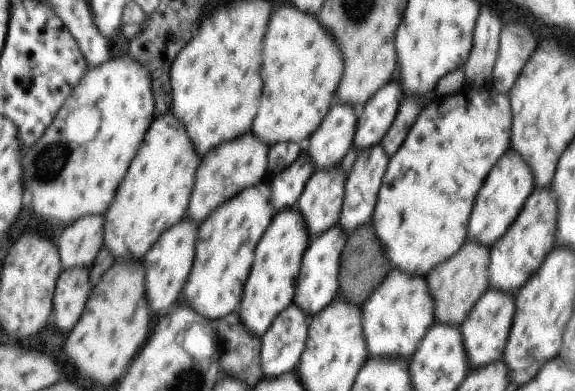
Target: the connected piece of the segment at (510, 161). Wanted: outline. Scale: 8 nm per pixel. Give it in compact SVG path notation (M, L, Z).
M510 149L495 165L489 179L483 185L482 191L479 192L470 219L468 240L479 241L483 245L495 245L497 240L501 240L510 231L510 227L523 211L526 201L530 199L536 189L535 171L531 169L530 163L526 161L525 157L521 157L519 153Z

